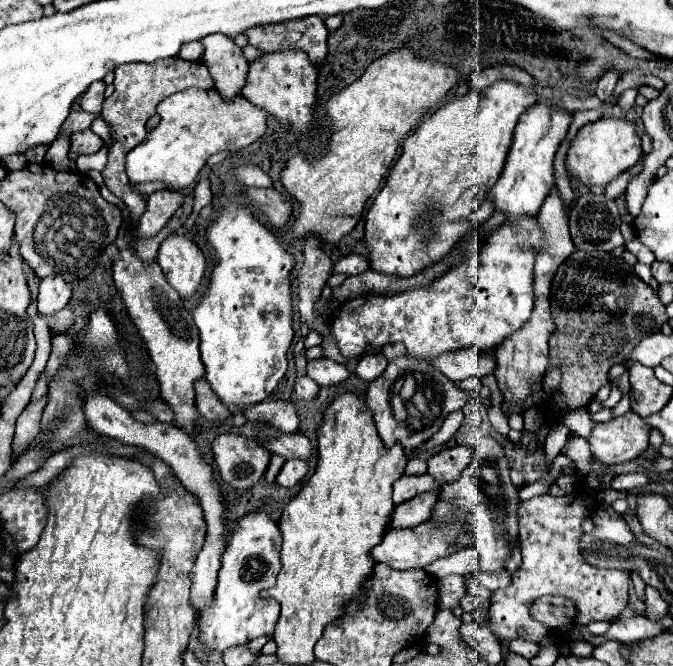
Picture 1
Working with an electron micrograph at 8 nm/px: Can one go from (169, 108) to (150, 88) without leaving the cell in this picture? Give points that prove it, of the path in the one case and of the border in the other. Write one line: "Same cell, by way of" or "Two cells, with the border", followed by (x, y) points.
Two cells, with the border (156, 112), (156, 107), (165, 98), (168, 98), (173, 94), (194, 87), (201, 90), (212, 90), (214, 87)

